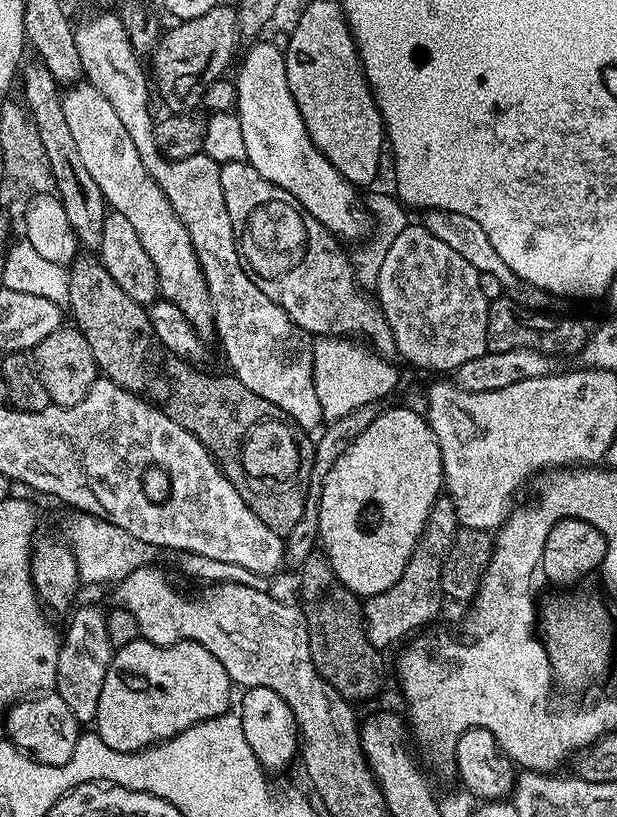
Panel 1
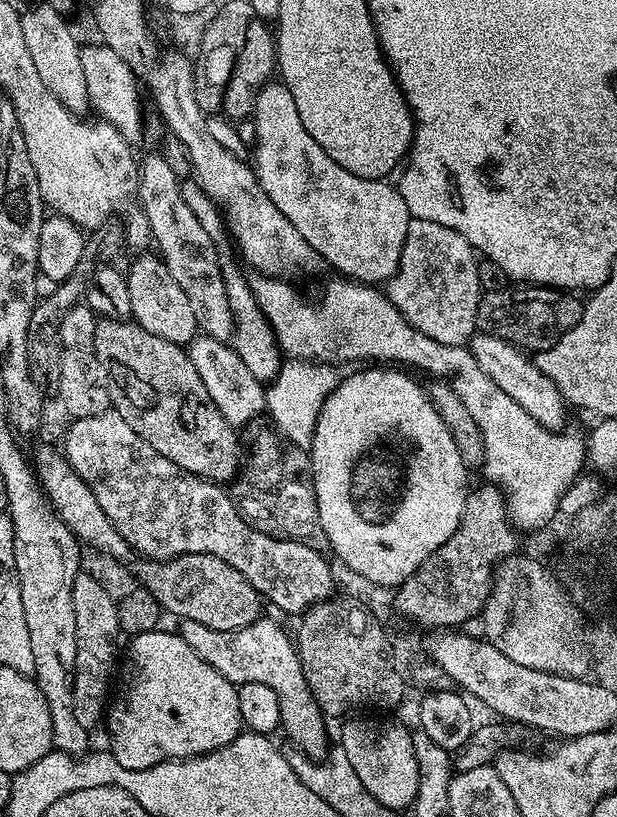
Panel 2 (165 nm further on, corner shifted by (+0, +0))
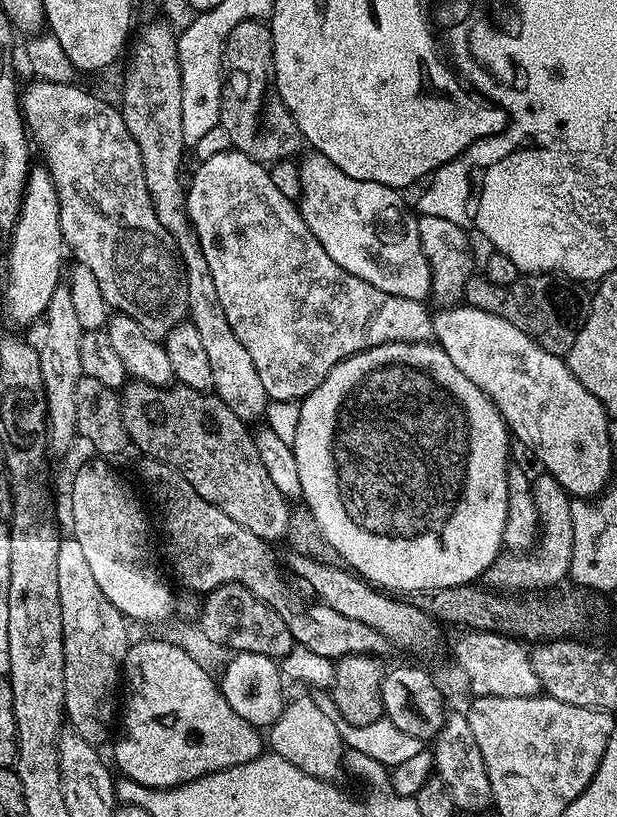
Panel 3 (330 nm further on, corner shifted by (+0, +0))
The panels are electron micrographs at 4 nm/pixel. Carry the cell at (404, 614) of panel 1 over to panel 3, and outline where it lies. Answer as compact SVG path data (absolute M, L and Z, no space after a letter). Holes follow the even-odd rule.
M547 474L532 480L534 505L537 506L539 539L534 550L527 554L509 551L496 557L486 573L486 580L493 589L507 590L509 593L526 593L536 589L554 587L569 575L571 570L571 550L574 548L574 525L571 521L573 501L568 491L555 478Z

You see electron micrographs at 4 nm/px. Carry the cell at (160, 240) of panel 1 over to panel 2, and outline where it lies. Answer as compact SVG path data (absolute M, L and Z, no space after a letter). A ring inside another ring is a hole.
M46 2L34 5L29 12L26 10L20 12L22 34L26 34L26 46L30 49L30 59L38 69L46 90L50 90L50 94L54 94L54 98L58 98L58 102L62 102L66 110L73 114L84 114L89 111L90 105L86 90L86 74L82 71L80 57L82 44L81 41L76 41L75 34L64 25L64 20L62 13L54 10L54 6Z

